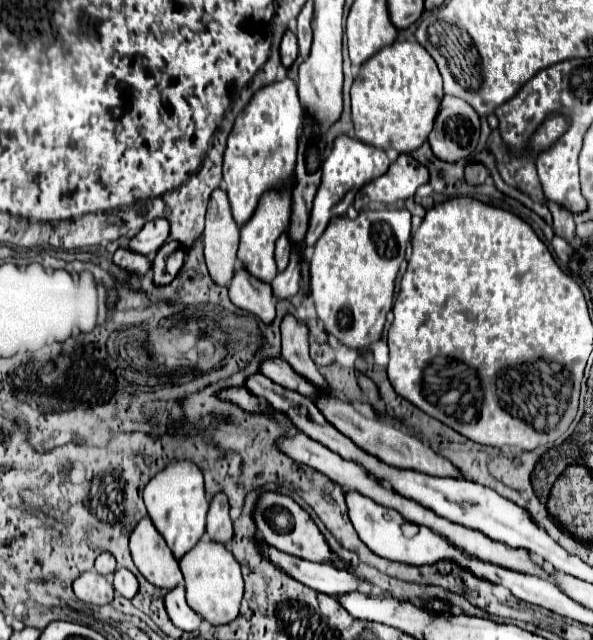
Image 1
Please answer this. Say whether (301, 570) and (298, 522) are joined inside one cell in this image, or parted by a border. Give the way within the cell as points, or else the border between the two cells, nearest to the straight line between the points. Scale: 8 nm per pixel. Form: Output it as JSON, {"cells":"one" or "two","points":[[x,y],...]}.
{"cells":"two","points":[[264,542],[302,560],[309,560],[313,563],[330,563],[333,567],[341,570],[346,569]]}

